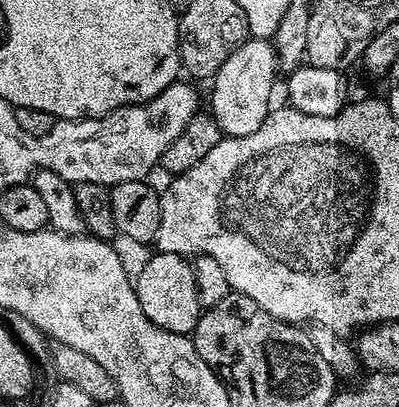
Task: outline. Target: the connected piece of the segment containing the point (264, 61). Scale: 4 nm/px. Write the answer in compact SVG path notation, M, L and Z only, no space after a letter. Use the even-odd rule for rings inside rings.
M246 39L234 53L227 55L227 63L223 63L223 67L219 67L211 79L213 94L209 97L208 105L224 136L251 135L251 131L262 125L263 119L267 119L271 111L269 96L273 93L277 73L277 52L273 50L272 40Z

